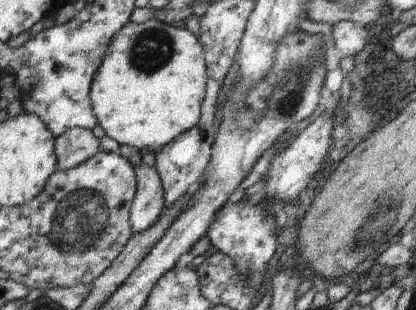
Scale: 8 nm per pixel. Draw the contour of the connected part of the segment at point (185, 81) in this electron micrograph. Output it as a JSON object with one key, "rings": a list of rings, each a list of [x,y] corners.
{"rings":[[[157,18],[144,23],[131,20],[116,34],[109,54],[96,72],[92,84],[92,107],[105,134],[121,144],[134,146],[137,150],[149,148],[156,154],[180,134],[199,126],[207,89],[208,66],[199,37]]]}

